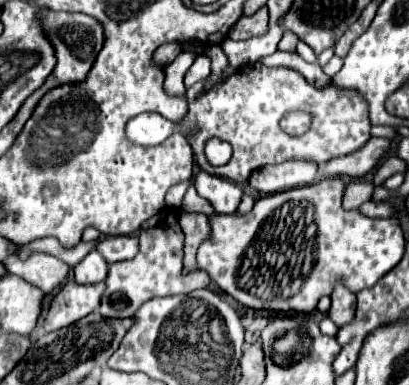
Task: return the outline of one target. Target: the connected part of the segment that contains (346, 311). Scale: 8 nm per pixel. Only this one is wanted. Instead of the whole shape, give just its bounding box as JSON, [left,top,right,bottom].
[328,281,356,327]

